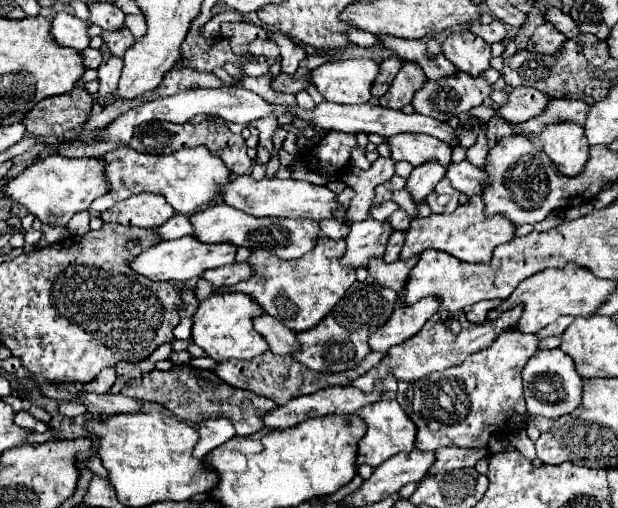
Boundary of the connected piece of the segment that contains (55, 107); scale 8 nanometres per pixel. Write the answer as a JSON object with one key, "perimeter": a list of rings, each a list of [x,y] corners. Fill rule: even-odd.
{"perimeter":[[[76,86],[72,92],[68,94],[60,94],[60,96],[50,96],[40,100],[40,104],[36,104],[26,116],[24,116],[24,126],[28,130],[28,134],[46,140],[46,136],[50,138],[64,138],[70,136],[74,130],[82,128],[82,124],[88,120],[90,112],[94,106],[94,98],[92,94],[84,88],[84,86]]]}

